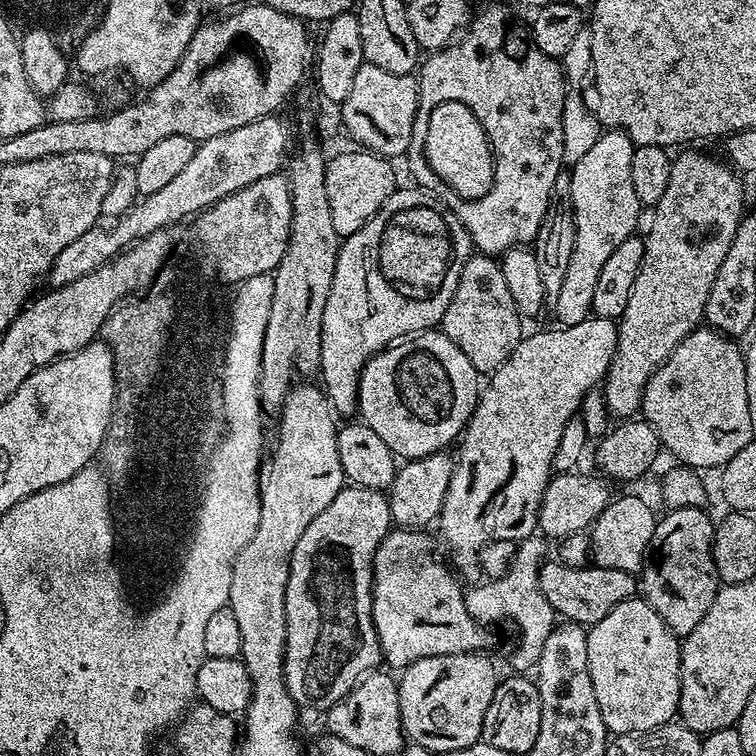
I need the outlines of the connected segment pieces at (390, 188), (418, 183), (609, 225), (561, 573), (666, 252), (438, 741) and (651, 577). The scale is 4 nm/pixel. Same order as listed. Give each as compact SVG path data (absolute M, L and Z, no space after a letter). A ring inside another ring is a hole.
M355 150L356 152L340 152L329 159L324 166L326 182L326 198L330 202L330 218L334 218L334 230L340 237L346 237L362 230L374 214L392 197L398 187L396 172L385 157L375 152Z
M488 4L480 13L471 17L466 31L447 48L433 51L432 56L423 61L418 68L418 83L420 86L420 105L414 118L414 134L410 138L410 146L406 153L408 172L413 176L415 187L429 192L438 198L466 226L470 238L478 238L482 246L486 246L486 232L494 238L512 240L520 236L516 230L518 224L536 224L542 218L542 212L548 209L548 199L554 190L554 178L565 167L563 158L563 102L566 83L561 61L555 56L542 54L535 44L525 43L524 52L516 44L504 44L508 40L508 12L500 4ZM444 102L460 102L474 112L478 122L485 128L485 134L492 145L492 155L500 166L500 184L498 194L493 188L489 190L492 196L486 194L477 200L464 200L442 178L434 172L427 161L426 132L431 111Z
M619 130L601 131L594 146L578 162L571 165L570 194L574 202L574 254L570 254L570 266L566 266L566 279L558 290L558 302L554 312L561 325L577 324L592 315L594 289L602 266L606 266L610 254L637 231L642 205L634 194L634 181L630 178L630 161L634 159L636 145Z
M552 558L549 564L541 563L538 568L538 590L546 594L546 602L556 612L557 617L581 626L591 626L602 622L614 606L633 599L638 592L638 580L627 568L575 568L561 564Z
M684 150L673 159L670 182L660 201L654 205L652 225L648 236L643 237L644 253L638 278L634 278L634 290L630 290L630 302L618 321L618 342L612 365L608 368L602 391L608 403L609 413L616 418L632 418L640 412L644 387L648 379L670 358L670 354L704 320L706 298L710 298L710 286L718 275L718 266L726 259L726 250L734 242L734 230L746 215L744 188L735 168L723 159L715 160L704 152Z
M463 652L462 654L446 654L418 658L418 662L409 664L398 676L398 706L400 721L404 727L404 735L415 747L425 748L433 754L451 754L454 750L462 750L477 743L482 737L482 726L486 718L486 710L490 710L490 702L494 702L494 694L498 683L496 668L488 654L480 652Z
M703 507L665 511L665 516L657 519L650 555L642 569L643 599L654 606L654 610L658 610L658 618L666 622L677 638L688 636L690 630L694 630L694 626L706 618L710 602L714 602L722 587L712 553L716 524L704 511Z

